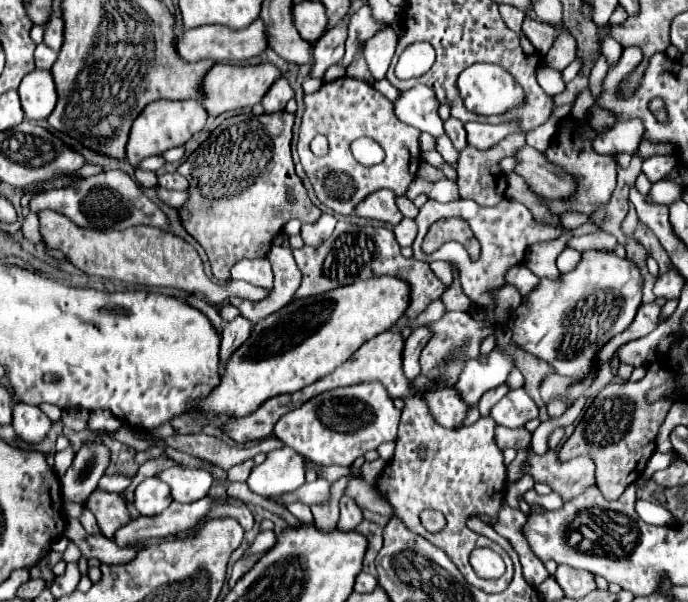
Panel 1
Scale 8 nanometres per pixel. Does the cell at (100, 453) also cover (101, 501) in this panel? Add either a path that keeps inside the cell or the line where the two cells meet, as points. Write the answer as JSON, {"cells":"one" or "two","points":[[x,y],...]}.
{"cells":"two","points":[[84,505],[86,503],[86,500],[90,497],[90,494],[92,494],[92,492],[97,487],[99,487]]}

